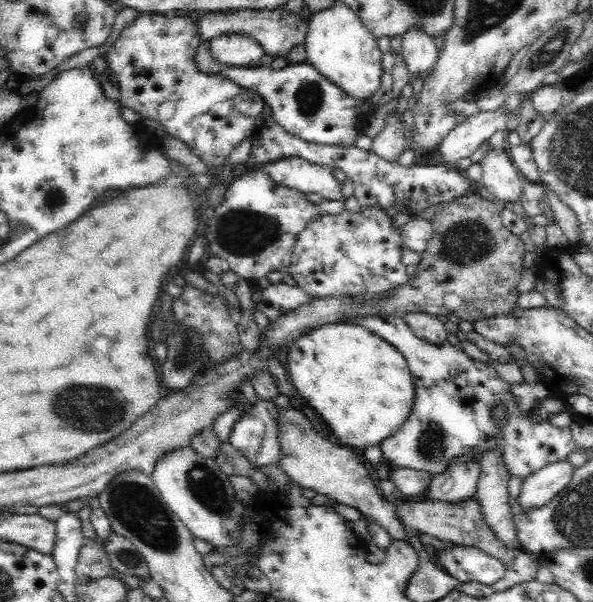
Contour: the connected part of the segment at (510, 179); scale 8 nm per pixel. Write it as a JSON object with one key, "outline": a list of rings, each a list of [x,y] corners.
{"outline":[[[503,147],[489,149],[480,165],[481,184],[489,197],[505,203],[519,201],[522,194],[522,178]]]}

